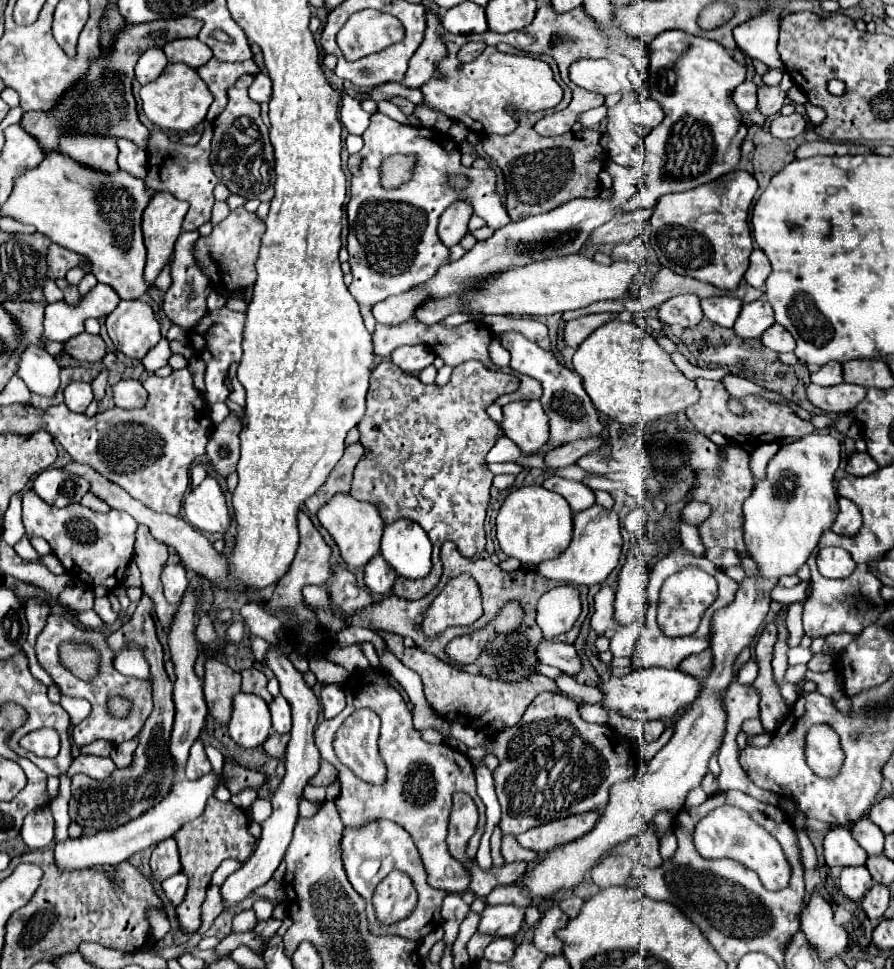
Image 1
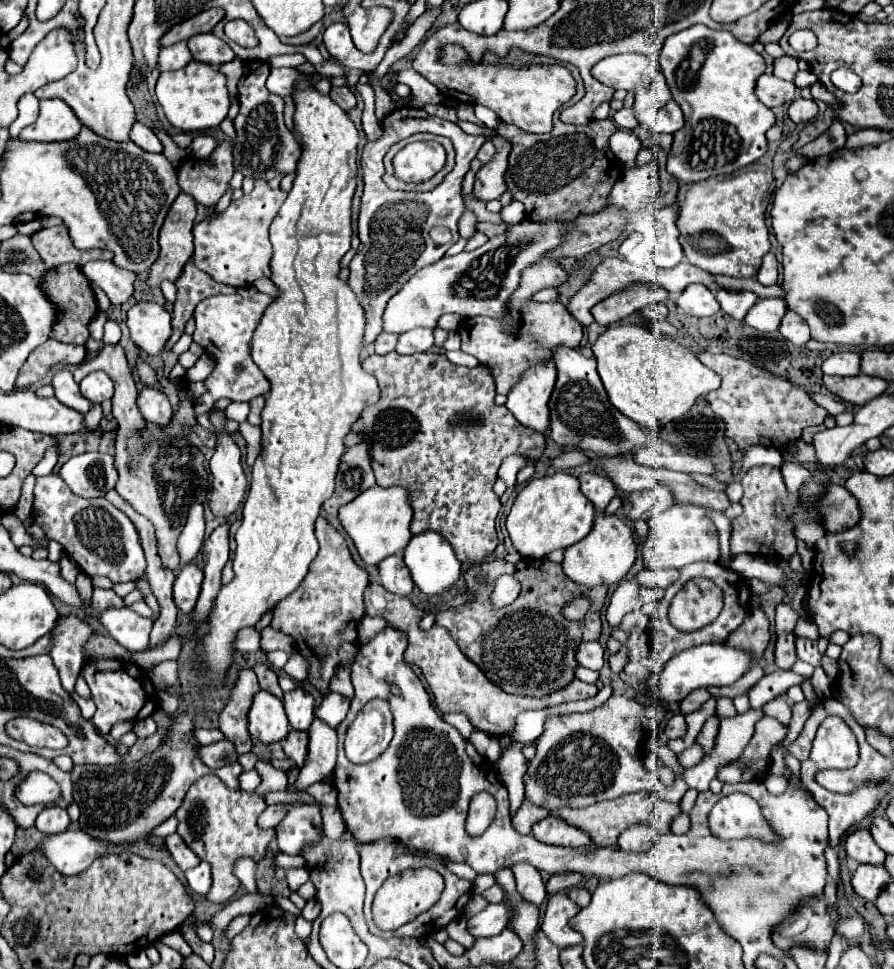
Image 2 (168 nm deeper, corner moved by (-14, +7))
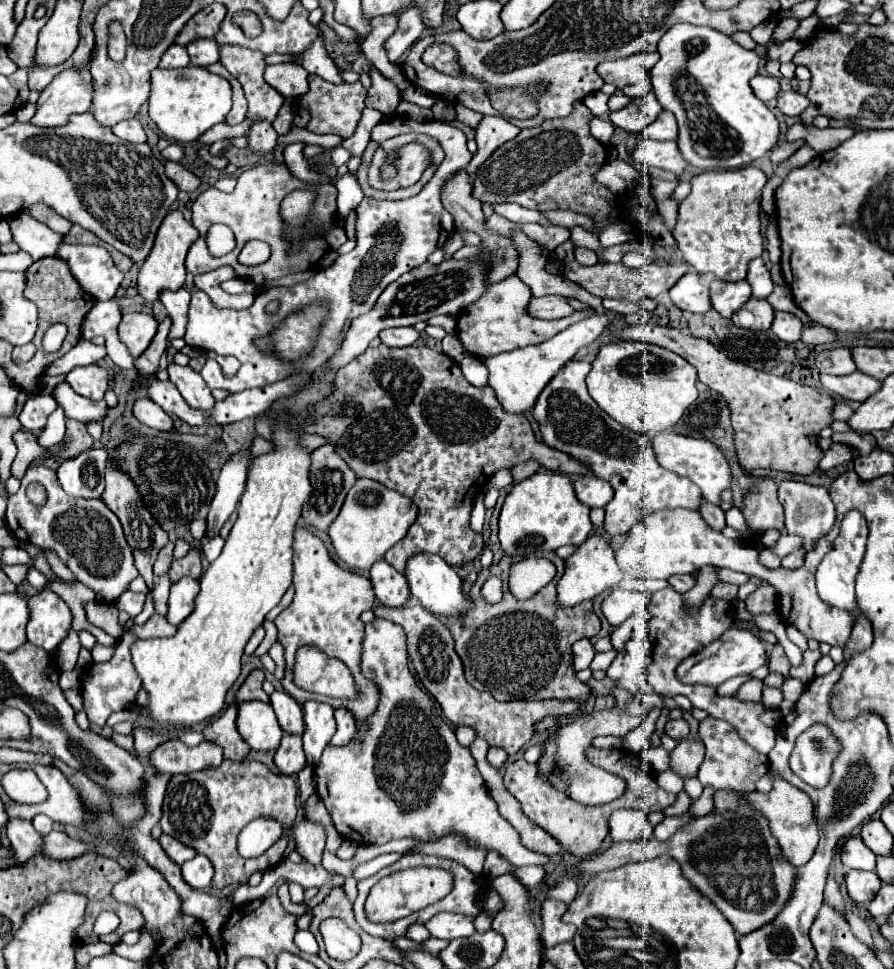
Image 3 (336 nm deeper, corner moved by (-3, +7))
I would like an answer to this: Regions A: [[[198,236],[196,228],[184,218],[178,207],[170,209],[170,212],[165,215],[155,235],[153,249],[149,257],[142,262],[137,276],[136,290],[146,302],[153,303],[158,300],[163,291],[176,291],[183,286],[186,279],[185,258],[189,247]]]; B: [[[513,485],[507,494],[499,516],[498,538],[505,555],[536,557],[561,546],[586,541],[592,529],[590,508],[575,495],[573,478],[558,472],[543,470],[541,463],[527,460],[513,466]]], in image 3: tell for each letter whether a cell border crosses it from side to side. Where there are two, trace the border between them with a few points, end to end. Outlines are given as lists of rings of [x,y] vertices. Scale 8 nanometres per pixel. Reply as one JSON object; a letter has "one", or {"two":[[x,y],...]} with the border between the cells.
{"A":"one","B":{"two":[[542,470],[540,469],[513,484]]}}

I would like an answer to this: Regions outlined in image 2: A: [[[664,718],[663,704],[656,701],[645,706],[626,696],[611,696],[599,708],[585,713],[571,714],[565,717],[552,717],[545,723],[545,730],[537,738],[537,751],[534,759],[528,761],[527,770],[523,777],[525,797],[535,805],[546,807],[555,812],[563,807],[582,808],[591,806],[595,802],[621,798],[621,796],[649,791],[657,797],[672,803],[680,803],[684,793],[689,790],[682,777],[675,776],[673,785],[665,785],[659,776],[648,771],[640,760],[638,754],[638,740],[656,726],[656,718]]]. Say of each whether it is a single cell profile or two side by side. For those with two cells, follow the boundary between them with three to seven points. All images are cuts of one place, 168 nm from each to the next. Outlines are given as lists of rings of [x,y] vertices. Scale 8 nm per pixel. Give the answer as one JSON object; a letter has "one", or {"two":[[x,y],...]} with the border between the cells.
{"A":"one"}

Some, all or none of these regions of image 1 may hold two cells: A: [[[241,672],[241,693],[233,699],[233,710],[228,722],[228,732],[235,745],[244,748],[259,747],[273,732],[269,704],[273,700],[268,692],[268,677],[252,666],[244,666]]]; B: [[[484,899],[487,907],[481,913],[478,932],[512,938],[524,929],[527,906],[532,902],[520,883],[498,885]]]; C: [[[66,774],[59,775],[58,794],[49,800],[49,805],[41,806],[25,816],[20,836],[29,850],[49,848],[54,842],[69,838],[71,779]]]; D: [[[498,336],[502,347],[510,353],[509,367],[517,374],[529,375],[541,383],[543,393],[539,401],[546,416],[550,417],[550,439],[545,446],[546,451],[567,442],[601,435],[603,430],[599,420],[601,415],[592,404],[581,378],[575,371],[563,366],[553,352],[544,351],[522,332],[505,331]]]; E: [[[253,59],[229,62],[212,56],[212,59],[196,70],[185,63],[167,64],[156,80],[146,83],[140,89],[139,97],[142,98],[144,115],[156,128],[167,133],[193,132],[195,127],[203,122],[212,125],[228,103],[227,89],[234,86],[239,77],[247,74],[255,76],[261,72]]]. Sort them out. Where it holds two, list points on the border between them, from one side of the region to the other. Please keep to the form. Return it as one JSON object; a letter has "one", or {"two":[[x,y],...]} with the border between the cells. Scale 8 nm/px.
{"A":{"two":[[241,692],[256,694],[268,704]]},"B":{"two":[[487,906],[503,903],[526,906]]},"C":{"two":[[48,805],[54,821],[55,841]]},"D":"one","E":{"two":[[195,70],[205,82],[212,96],[204,117],[205,121]]}}

